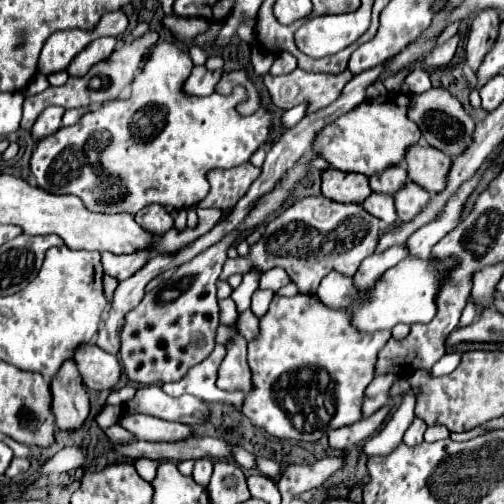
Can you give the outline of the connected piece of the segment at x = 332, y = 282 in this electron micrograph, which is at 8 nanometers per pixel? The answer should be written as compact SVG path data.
M331 272L325 282L319 284L317 296L327 304L327 306L349 306L351 304L351 294L353 294L353 282L351 278L345 278L337 272Z

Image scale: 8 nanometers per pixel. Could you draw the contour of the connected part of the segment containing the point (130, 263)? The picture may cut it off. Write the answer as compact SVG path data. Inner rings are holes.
M101 252L104 273L121 280L131 278L139 268L151 258L151 252L135 252L135 256L115 256L111 252Z

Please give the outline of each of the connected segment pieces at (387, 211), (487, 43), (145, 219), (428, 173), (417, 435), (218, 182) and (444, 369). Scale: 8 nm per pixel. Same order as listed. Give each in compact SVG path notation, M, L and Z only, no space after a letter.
M373 192L371 196L367 196L367 200L363 200L361 206L363 206L369 214L377 216L379 220L383 220L387 226L391 226L391 224L397 222L393 196L383 196L381 192Z
M483 10L471 24L469 36L467 36L467 62L471 66L471 70L477 70L477 66L481 64L483 56L491 50L495 38L497 38L497 30L499 30L499 14L495 10Z
M149 204L137 214L137 224L145 226L147 232L167 232L167 228L173 228L173 218L171 214L159 206L159 204Z
M413 144L405 156L407 176L427 192L441 192L445 188L445 176L451 166L451 158L427 144Z
M415 418L415 420L413 420L413 424L409 426L409 430L405 432L403 442L405 442L405 444L409 444L409 446L421 444L421 442L423 442L423 432L425 432L425 430L427 430L427 424L425 424L423 420Z
M249 162L231 170L211 170L207 174L211 190L207 198L199 202L199 206L231 210L247 194L249 186L259 178L259 172L261 168L255 168Z
M453 352L453 353L446 353L435 366L433 366L431 375L433 377L438 377L442 375L449 374L457 368L460 364L462 358L461 352Z

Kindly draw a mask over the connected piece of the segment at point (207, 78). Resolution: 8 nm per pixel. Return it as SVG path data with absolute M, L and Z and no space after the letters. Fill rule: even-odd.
M193 66L193 72L187 78L183 90L191 96L207 96L215 90L221 76L223 76L223 70L209 70L205 66Z

